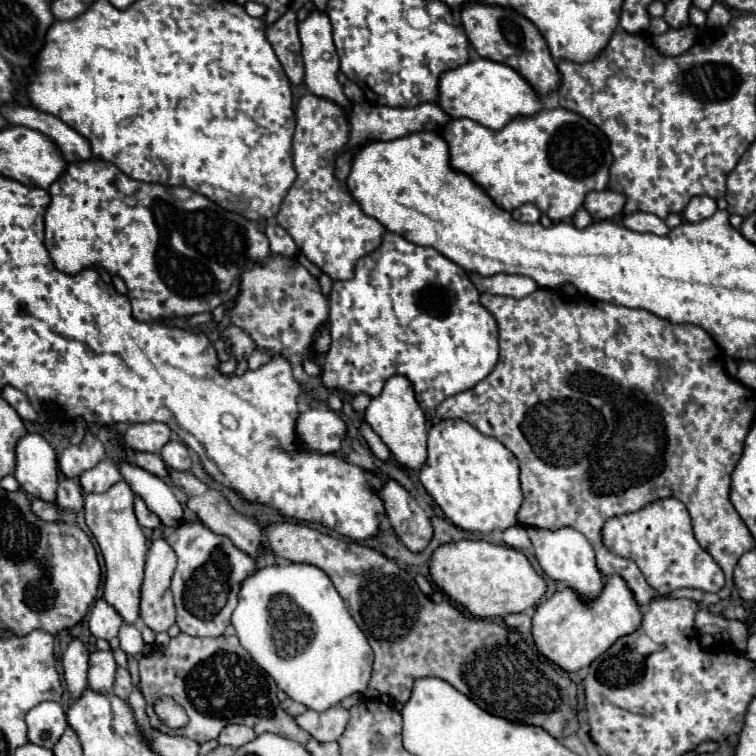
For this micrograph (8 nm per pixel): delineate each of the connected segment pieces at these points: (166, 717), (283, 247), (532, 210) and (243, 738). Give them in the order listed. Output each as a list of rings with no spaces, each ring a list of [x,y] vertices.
[[[168,697],[158,699],[156,705],[154,705],[154,709],[156,709],[158,717],[160,717],[168,727],[182,727],[182,725],[188,721],[186,711],[184,711],[176,701],[172,701],[172,699],[168,699]]]
[[[268,225],[264,233],[266,233],[268,241],[270,241],[270,251],[272,253],[276,253],[276,255],[288,255],[288,257],[294,257],[298,253],[296,243],[288,235],[288,231],[282,229],[280,225]]]
[[[526,203],[526,205],[520,205],[518,209],[514,209],[512,217],[518,219],[518,221],[522,221],[522,223],[536,223],[540,219],[540,211],[534,205]]]
[[[228,725],[228,727],[224,727],[224,731],[220,733],[218,743],[220,743],[220,745],[230,745],[232,749],[238,749],[238,747],[242,747],[244,743],[252,741],[254,737],[256,737],[256,733],[254,733],[250,727],[244,727],[244,725]]]

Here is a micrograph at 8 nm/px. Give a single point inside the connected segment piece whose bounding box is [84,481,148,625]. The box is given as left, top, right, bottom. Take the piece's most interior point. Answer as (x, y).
(110, 516)

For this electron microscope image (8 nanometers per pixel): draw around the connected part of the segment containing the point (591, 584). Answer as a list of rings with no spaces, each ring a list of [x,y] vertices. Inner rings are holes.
[[[530,527],[528,535],[536,549],[536,559],[548,577],[552,577],[554,581],[566,583],[572,591],[578,593],[580,601],[584,601],[584,603],[594,601],[600,595],[604,583],[602,583],[602,575],[596,567],[594,549],[588,543],[588,539],[584,539],[584,535],[580,535],[580,531],[574,531],[568,527],[564,527],[560,531],[544,531],[544,529]]]

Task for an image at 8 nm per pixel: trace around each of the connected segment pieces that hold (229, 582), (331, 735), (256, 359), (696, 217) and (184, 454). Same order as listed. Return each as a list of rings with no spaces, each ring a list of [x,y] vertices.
[[[184,521],[176,531],[168,537],[170,547],[174,549],[178,557],[178,567],[172,577],[172,595],[174,595],[174,605],[176,605],[176,625],[180,627],[182,633],[194,635],[194,637],[218,637],[224,633],[224,629],[230,625],[230,615],[238,603],[238,589],[240,583],[256,569],[254,559],[240,551],[238,547],[232,545],[228,537],[212,533],[208,527],[202,523],[190,523]]]
[[[334,705],[322,713],[318,711],[306,711],[296,717],[296,723],[306,729],[316,741],[338,741],[338,737],[344,733],[348,723],[348,711],[342,705]]]
[[[256,349],[250,357],[248,357],[248,369],[258,369],[258,367],[262,367],[264,363],[268,363],[270,359],[272,359],[274,355],[270,353],[270,351],[260,351],[260,349]]]
[[[706,195],[692,197],[688,207],[684,209],[684,219],[690,223],[696,223],[714,215],[714,211],[716,211],[716,201],[712,197],[706,197]]]
[[[170,441],[164,445],[160,457],[164,459],[166,465],[170,465],[172,469],[180,469],[180,471],[188,471],[192,467],[192,455],[190,449],[184,443],[178,441]]]

